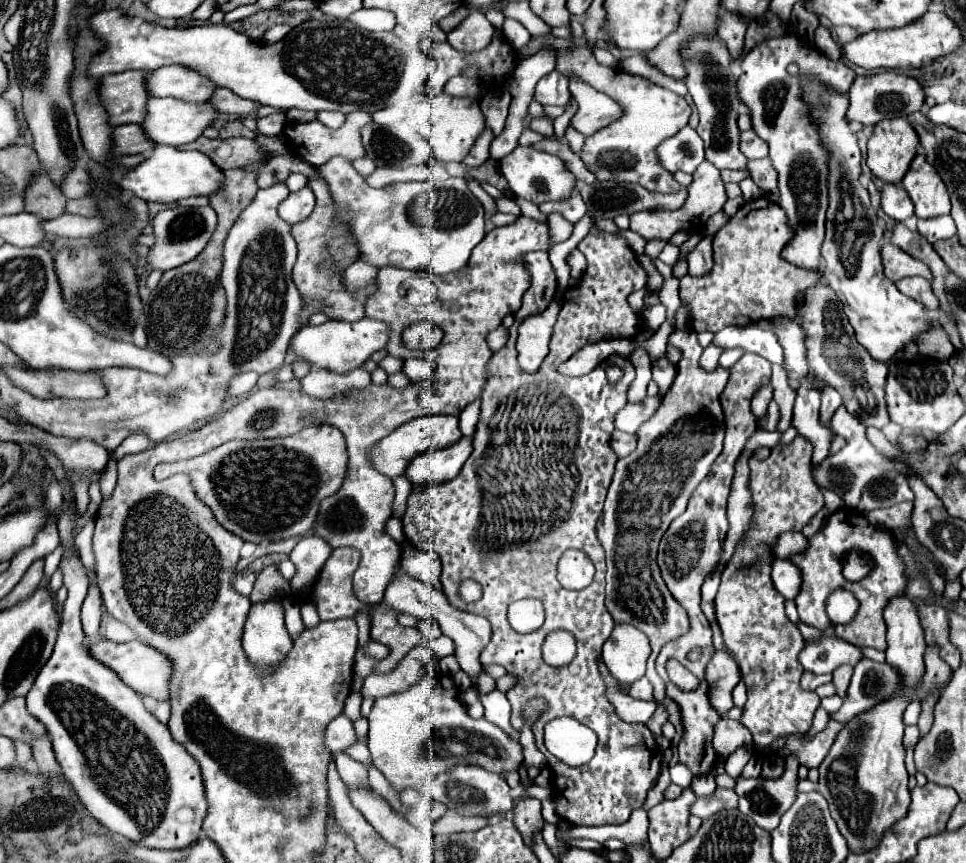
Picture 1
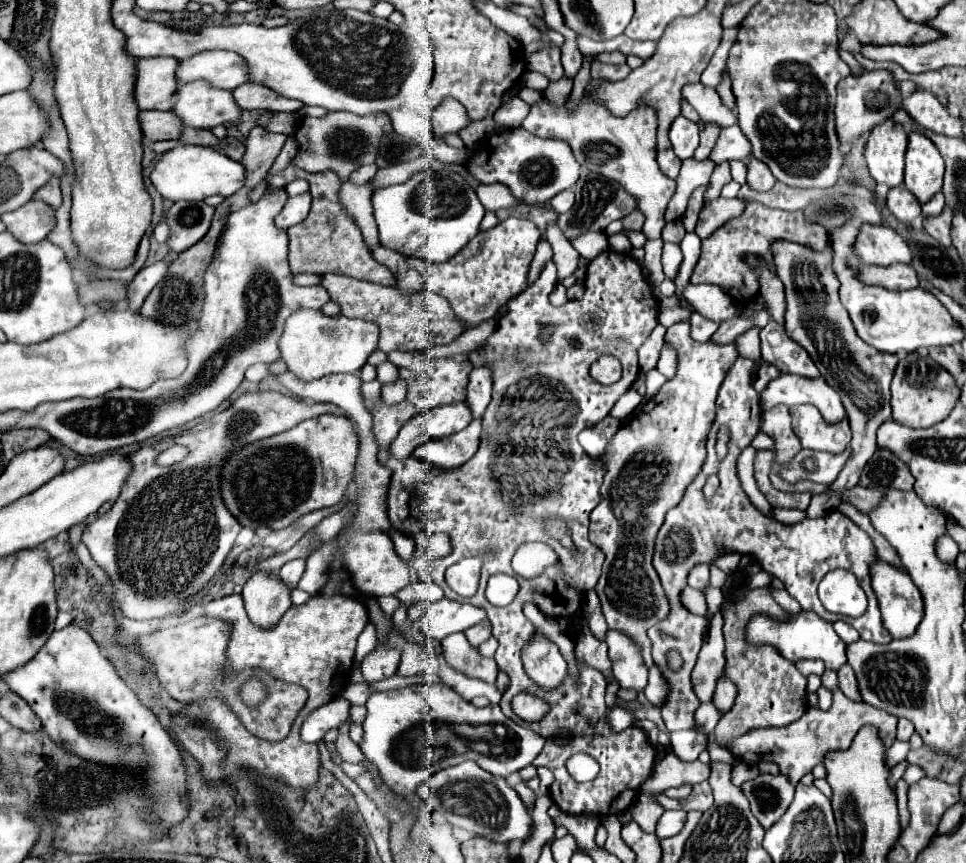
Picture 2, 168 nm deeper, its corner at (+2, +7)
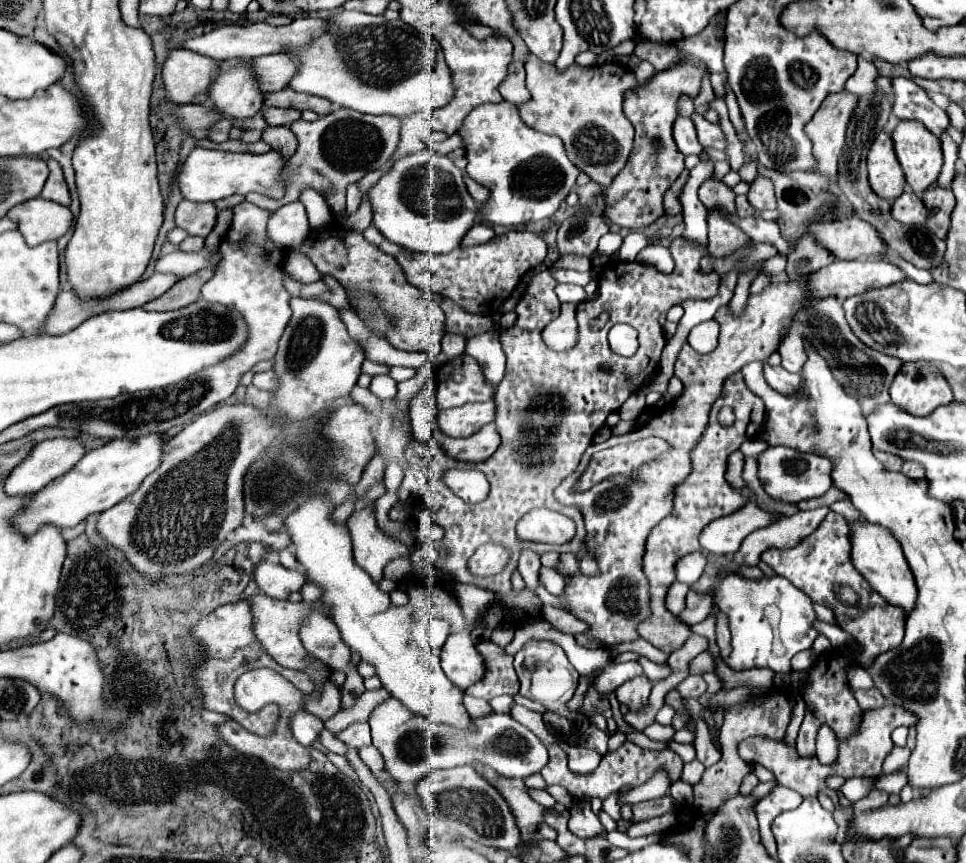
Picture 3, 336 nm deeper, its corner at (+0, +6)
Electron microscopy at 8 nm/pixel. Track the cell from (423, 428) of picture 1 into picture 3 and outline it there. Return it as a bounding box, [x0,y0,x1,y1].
[438,401,496,437]

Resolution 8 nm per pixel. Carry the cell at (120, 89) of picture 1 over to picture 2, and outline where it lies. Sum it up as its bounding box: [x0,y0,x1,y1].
[134,58,178,110]

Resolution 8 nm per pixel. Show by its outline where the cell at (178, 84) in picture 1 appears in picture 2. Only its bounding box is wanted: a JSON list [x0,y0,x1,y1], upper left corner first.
[176,52,248,90]

